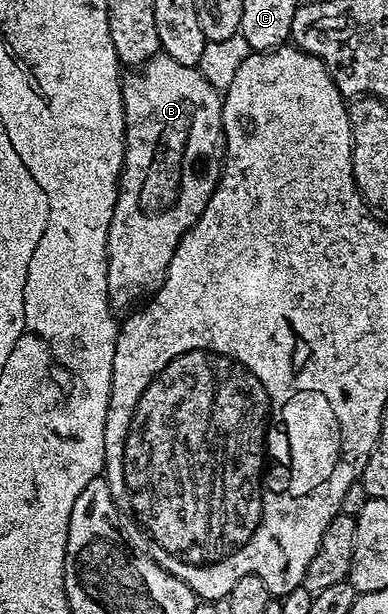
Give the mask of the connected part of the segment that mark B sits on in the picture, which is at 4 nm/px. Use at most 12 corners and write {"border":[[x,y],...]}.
{"border":[[158,52],[121,78],[114,310],[165,282],[223,168],[219,90]]}

